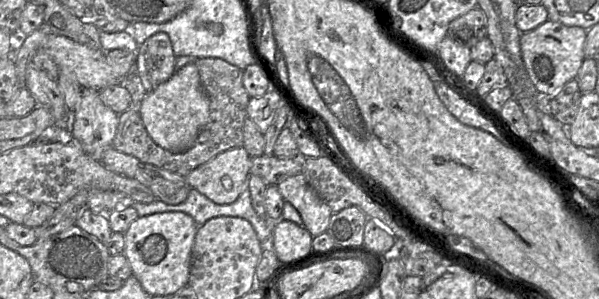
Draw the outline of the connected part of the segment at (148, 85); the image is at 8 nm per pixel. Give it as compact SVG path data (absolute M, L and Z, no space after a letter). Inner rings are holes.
M156 33L137 50L136 71L146 92L166 82L176 71L176 56L166 33Z

